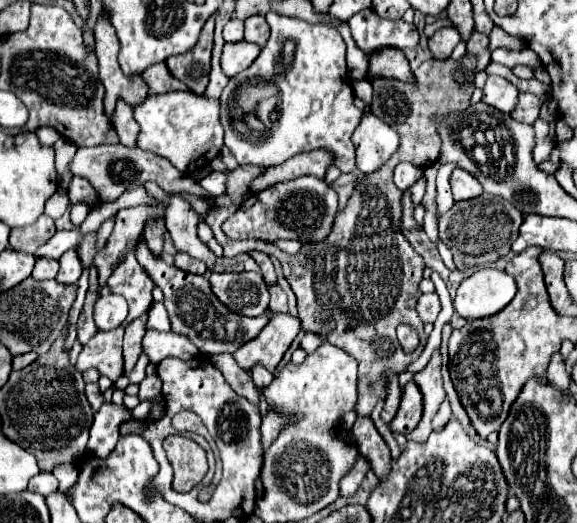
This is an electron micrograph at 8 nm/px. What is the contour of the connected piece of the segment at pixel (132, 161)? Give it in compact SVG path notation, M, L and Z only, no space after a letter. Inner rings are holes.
M121 143L97 145L97 147L79 147L75 157L69 163L69 169L73 175L83 175L83 177L91 179L91 183L95 183L99 197L103 201L115 201L125 191L139 187L147 181L155 181L167 193L189 193L189 195L195 195L199 199L211 199L211 195L201 185L197 185L191 177L183 175L181 171L177 171L167 159L163 159L155 153L143 151L143 149L127 149Z

